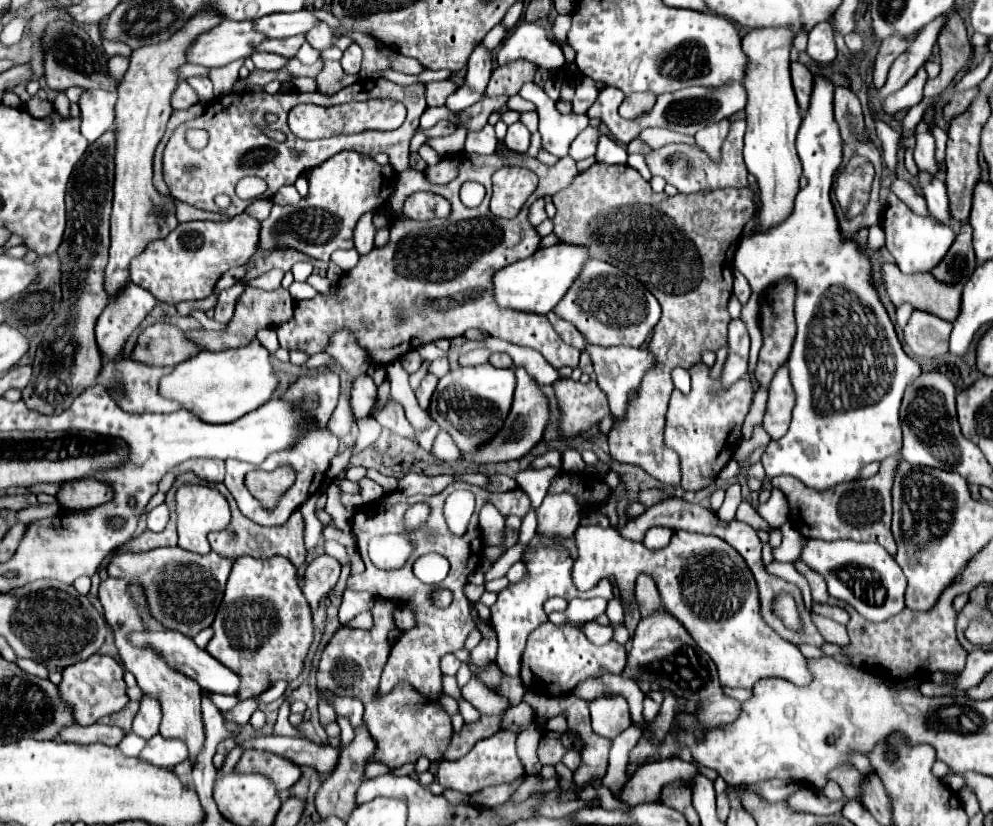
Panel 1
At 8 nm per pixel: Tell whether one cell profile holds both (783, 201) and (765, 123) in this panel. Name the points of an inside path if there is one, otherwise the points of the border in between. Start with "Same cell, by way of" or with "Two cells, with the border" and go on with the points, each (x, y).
Same cell, by way of (778, 193), (779, 167)

